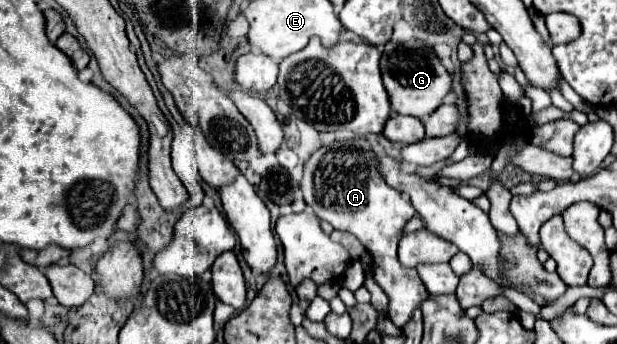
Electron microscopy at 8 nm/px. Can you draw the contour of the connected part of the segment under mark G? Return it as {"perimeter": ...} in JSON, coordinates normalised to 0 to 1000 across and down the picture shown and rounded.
{"perimeter":[[[665,113],[661,125],[629,119],[622,131],[616,201],[619,201],[622,253],[632,276],[635,323],[652,328],[652,334],[668,334],[677,346],[694,340],[716,305],[716,288],[733,259],[733,218],[713,183],[703,142],[677,113]]]}

